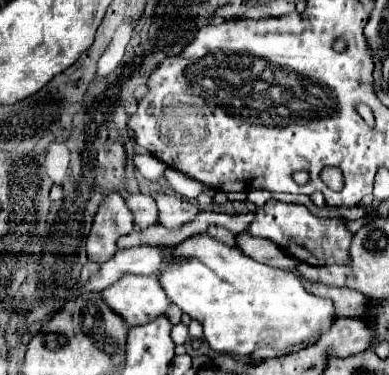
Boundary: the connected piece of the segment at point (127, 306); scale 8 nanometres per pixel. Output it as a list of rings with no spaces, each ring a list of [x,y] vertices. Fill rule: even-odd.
[[[125,275],[111,287],[103,289],[105,303],[121,313],[129,327],[145,325],[167,313],[171,301],[161,289],[159,277],[141,277],[141,275]]]

